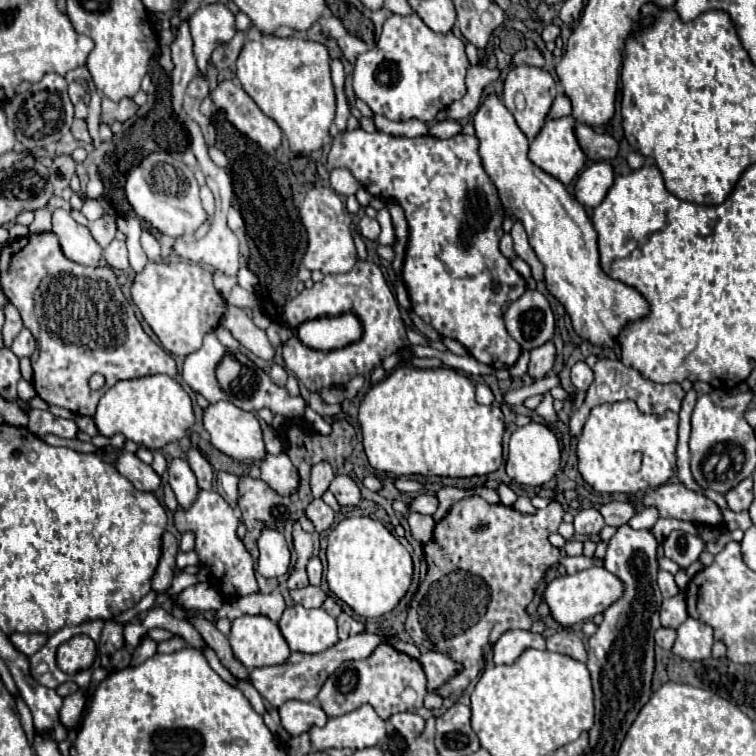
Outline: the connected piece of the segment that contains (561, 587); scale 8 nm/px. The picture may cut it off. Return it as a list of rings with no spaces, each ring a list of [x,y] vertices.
[[[592,567],[586,571],[580,571],[576,575],[560,575],[552,579],[544,589],[544,601],[550,607],[550,615],[554,621],[558,621],[562,627],[572,627],[576,623],[592,619],[596,613],[602,613],[606,607],[610,607],[616,599],[622,597],[622,583],[618,577],[614,577],[604,567]]]

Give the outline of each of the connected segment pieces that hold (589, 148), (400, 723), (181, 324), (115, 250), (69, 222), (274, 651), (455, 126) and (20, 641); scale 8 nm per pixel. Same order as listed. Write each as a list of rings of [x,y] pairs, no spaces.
[[[576,123],[574,133],[584,155],[592,161],[608,161],[618,153],[618,143],[610,135],[598,135],[584,123]]]
[[[394,713],[394,717],[388,719],[388,723],[406,739],[406,741],[412,741],[416,739],[422,729],[424,729],[424,719],[418,715],[418,713]]]
[[[186,261],[148,263],[132,281],[132,301],[162,347],[178,357],[196,351],[202,345],[202,337],[218,327],[224,313],[224,299],[212,285],[212,271]]]
[[[114,239],[106,249],[104,249],[104,259],[108,261],[110,267],[114,269],[130,269],[128,265],[128,249],[124,241]]]
[[[64,209],[54,211],[52,225],[52,231],[58,235],[60,247],[70,261],[82,265],[98,265],[102,257],[102,247],[94,241],[88,227],[76,223]]]
[[[242,615],[234,619],[230,645],[234,657],[248,669],[282,665],[290,657],[290,647],[278,625],[262,615]]]
[[[449,119],[437,122],[429,130],[429,134],[431,136],[438,137],[440,139],[448,139],[461,132],[462,132],[461,124]]]
[[[10,633],[8,635],[8,639],[10,639],[10,643],[20,651],[20,653],[24,653],[24,655],[34,655],[44,643],[46,643],[46,635],[42,635],[42,633]]]

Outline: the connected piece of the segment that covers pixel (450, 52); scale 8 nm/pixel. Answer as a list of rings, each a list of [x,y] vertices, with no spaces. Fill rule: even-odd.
[[[392,15],[384,23],[378,43],[358,55],[352,73],[354,93],[378,115],[390,121],[420,119],[430,123],[436,113],[448,109],[454,101],[466,95],[466,71],[470,63],[464,53],[464,43],[454,33],[434,33],[424,21],[412,15]]]

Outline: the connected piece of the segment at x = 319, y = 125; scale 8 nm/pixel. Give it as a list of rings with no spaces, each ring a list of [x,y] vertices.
[[[262,35],[256,41],[246,41],[240,57],[236,61],[236,77],[242,83],[242,89],[254,97],[254,103],[268,115],[278,121],[284,137],[290,143],[294,153],[310,153],[322,147],[322,137],[328,135],[328,129],[334,121],[334,87],[330,79],[330,55],[328,47],[322,43],[298,39],[298,37],[276,37],[276,35]]]

